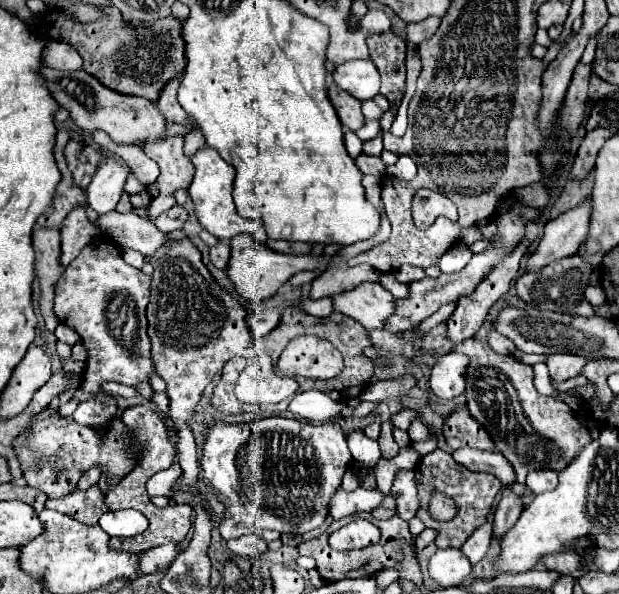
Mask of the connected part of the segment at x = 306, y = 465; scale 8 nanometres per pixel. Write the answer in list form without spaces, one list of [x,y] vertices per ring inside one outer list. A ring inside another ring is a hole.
[[[280,416],[252,424],[212,422],[204,444],[202,474],[222,496],[226,508],[218,526],[220,536],[230,540],[262,530],[304,534],[318,528],[352,462],[346,434],[336,422],[314,426]]]

